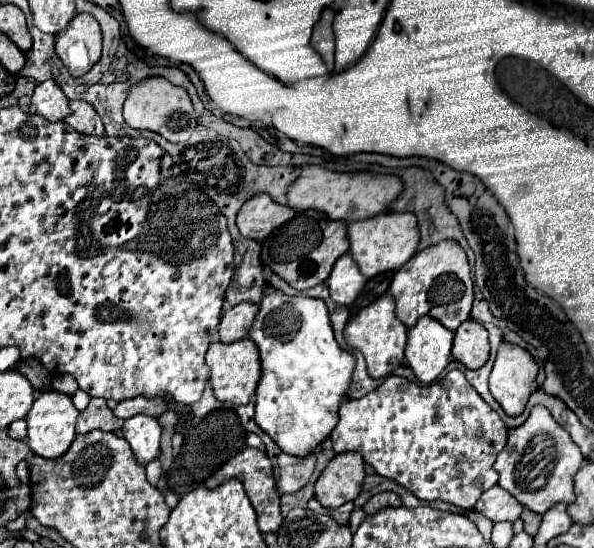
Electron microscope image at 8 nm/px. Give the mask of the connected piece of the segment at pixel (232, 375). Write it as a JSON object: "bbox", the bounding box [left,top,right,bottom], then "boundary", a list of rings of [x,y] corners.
{"bbox":[206,339,262,405],"boundary":[[[242,339],[234,343],[212,343],[208,353],[206,353],[206,365],[212,371],[210,383],[214,389],[214,395],[218,401],[228,401],[234,405],[246,405],[254,397],[258,379],[262,375],[260,369],[260,355],[258,347],[254,345],[252,339]]]}

